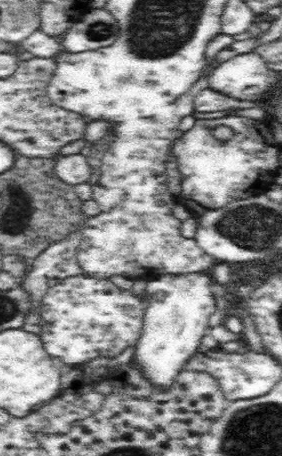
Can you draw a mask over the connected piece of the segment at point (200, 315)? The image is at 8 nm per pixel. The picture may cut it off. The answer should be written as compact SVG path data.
M209 271L185 272L181 275L161 274L146 283L148 304L143 314L143 329L136 341L133 361L139 364L145 376L153 380L157 386L170 386L174 375L179 368L195 353L201 338L207 333L208 321L211 315L217 311L217 298L213 291L214 278Z

